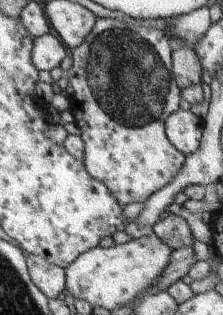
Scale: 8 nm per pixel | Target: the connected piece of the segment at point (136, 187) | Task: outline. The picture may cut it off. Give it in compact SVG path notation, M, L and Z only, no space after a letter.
M97 18L93 30L85 40L72 49L73 66L64 74L73 88L69 97L74 123L81 129L84 142L84 165L87 172L104 182L123 205L145 202L176 177L186 157L169 142L165 132L168 116L179 110L181 88L172 69L172 52L169 34L159 28L143 26L135 20Z

